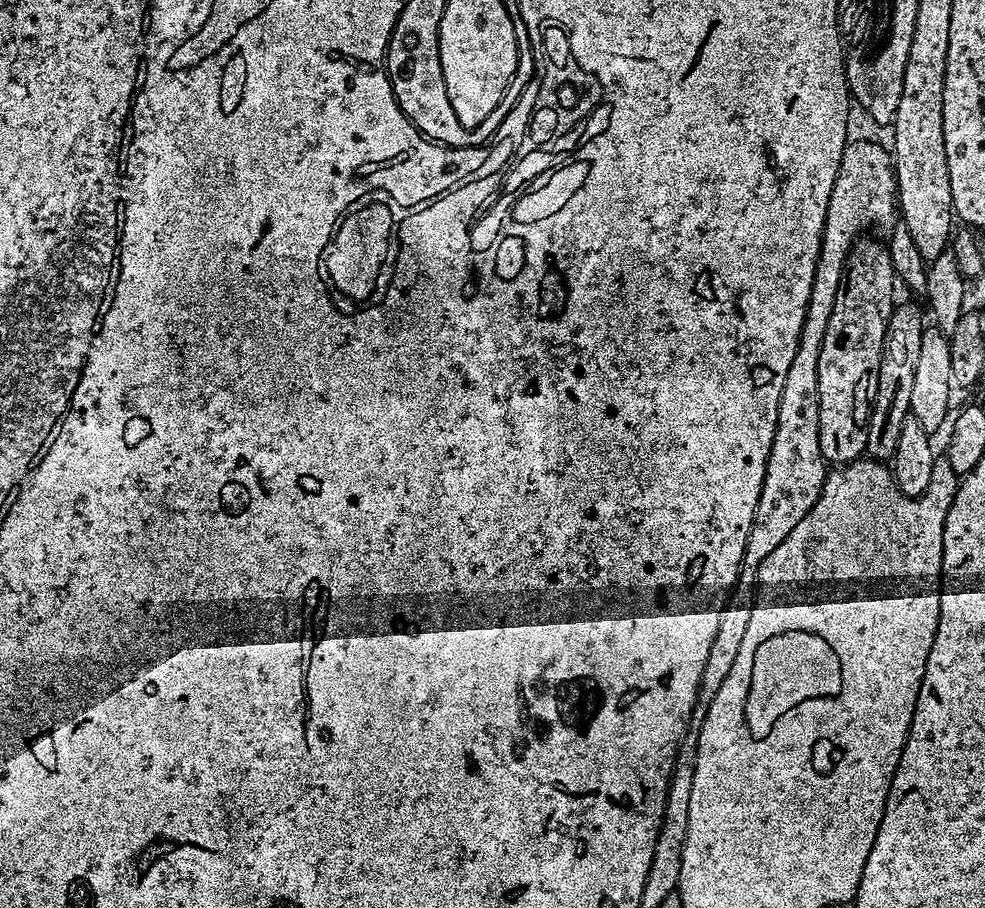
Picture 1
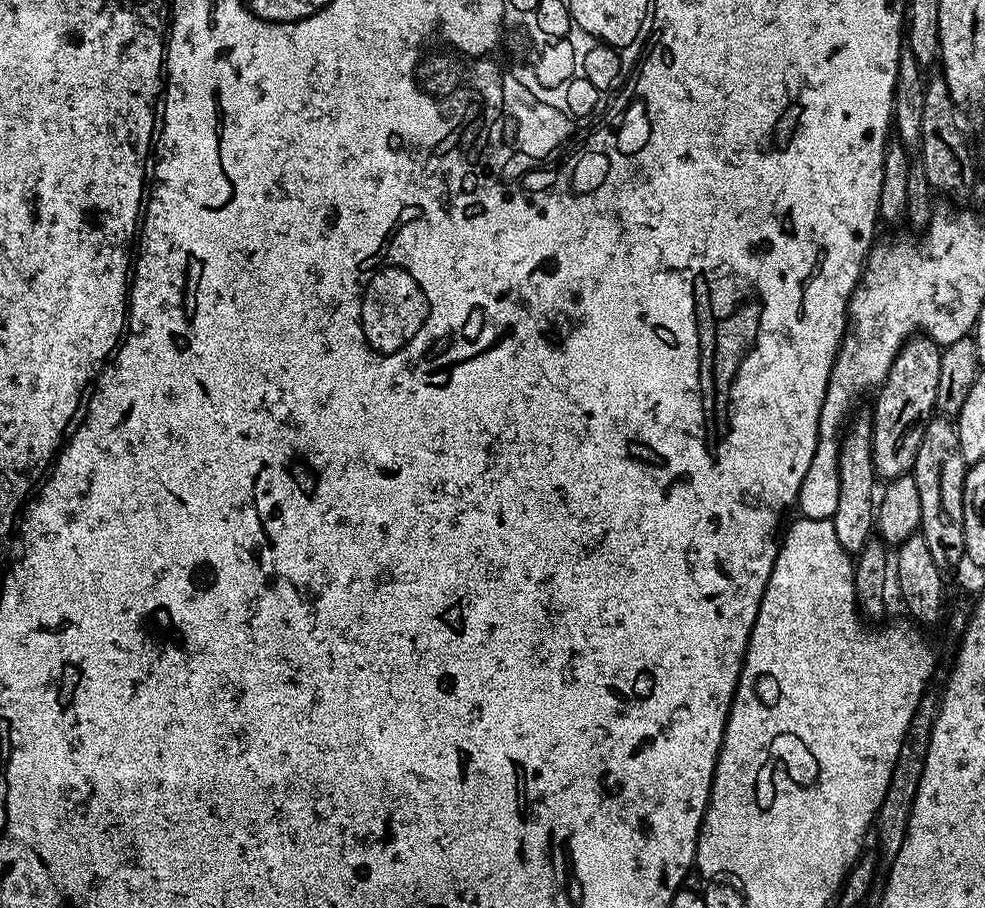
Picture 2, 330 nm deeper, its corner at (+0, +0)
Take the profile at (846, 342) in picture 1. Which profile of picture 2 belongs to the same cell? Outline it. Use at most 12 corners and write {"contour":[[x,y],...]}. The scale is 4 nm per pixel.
{"contour":[[853,419],[840,441],[838,510],[842,550],[873,539],[878,477],[872,422]]}

